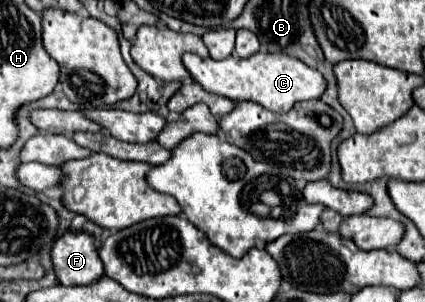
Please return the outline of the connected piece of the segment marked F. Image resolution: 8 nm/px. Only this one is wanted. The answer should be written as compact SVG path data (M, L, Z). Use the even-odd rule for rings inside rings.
M67 231L51 249L51 259L61 285L91 285L105 275L103 263L89 233Z

